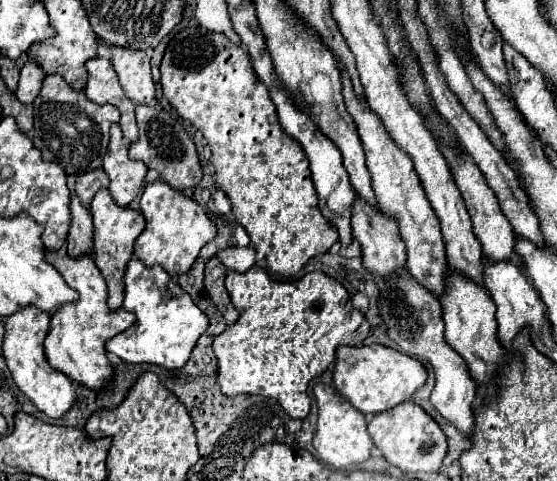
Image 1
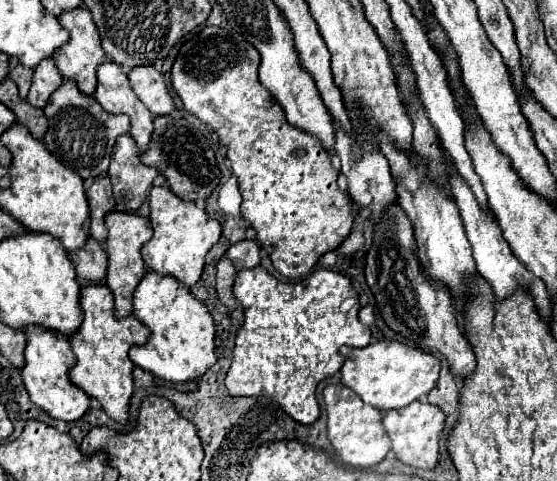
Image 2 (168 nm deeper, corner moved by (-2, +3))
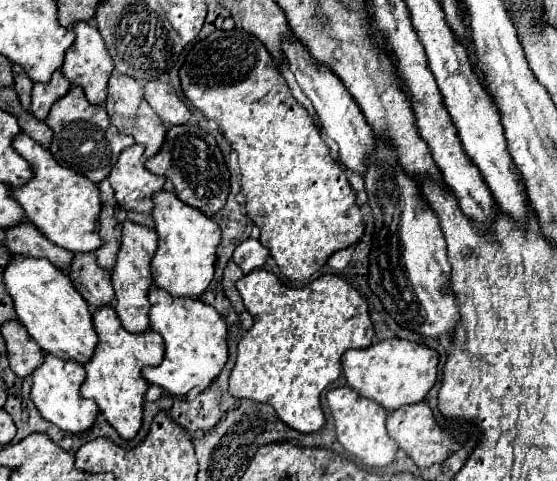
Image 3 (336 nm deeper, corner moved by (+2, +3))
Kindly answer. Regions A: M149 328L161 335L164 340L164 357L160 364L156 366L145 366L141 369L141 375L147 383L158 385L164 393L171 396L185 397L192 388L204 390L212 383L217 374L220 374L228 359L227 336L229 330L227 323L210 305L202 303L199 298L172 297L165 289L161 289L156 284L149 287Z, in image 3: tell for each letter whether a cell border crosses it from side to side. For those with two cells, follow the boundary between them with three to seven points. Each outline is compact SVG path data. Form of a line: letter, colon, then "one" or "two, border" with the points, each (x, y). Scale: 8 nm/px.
A: one

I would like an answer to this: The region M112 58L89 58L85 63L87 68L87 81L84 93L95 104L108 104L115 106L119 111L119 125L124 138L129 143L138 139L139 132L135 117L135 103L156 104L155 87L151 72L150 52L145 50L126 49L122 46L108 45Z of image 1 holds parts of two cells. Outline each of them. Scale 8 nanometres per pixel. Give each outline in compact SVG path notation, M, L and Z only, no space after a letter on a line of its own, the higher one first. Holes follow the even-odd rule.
M108 45L108 50L112 58L110 62L118 75L118 80L125 96L130 98L130 101L139 104L156 104L155 87L151 72L151 56L150 52L145 50L126 49L122 46Z
M89 58L85 63L87 81L84 93L95 104L115 106L119 111L119 125L124 138L129 143L138 139L139 132L135 117L135 103L125 96L118 80L118 75L106 58Z

